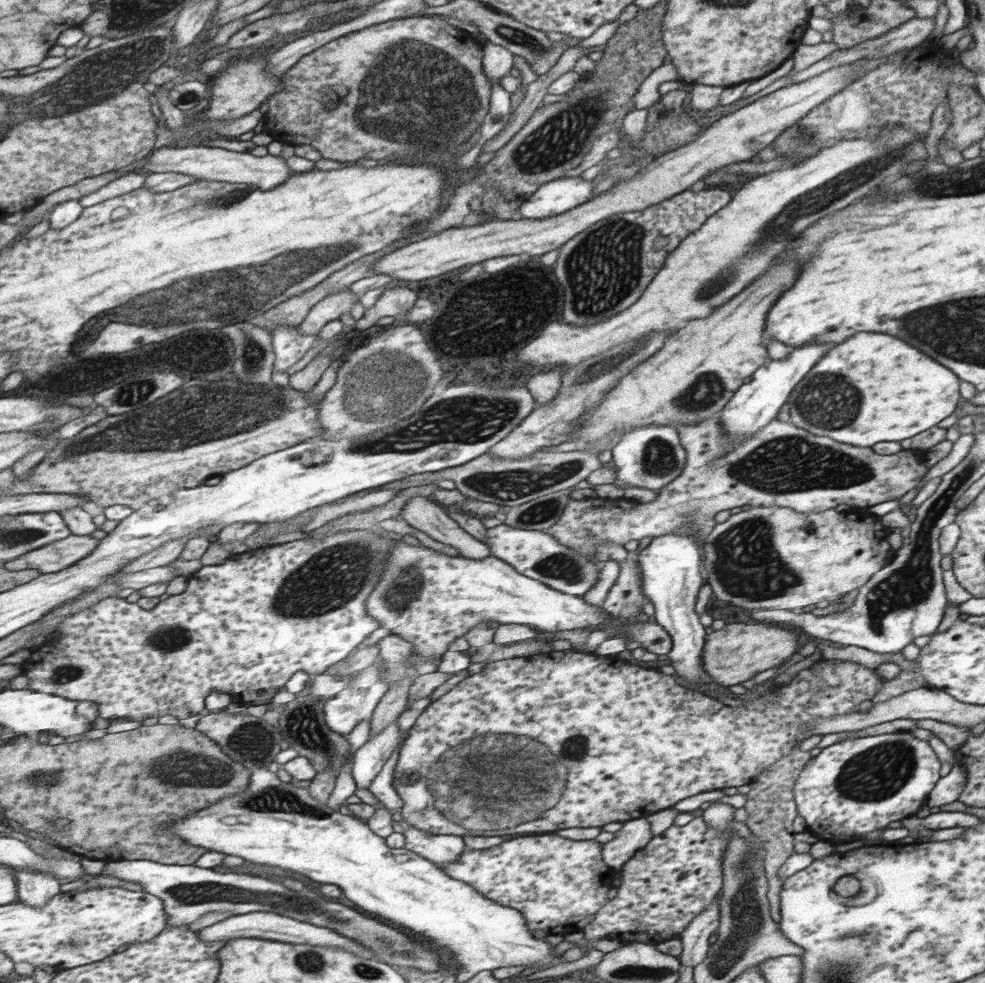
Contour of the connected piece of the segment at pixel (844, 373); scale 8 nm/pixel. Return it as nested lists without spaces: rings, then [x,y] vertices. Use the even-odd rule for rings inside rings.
[[[854,334],[854,338],[834,346],[834,350],[830,350],[816,366],[818,370],[811,370],[814,374],[802,379],[789,398],[789,422],[798,429],[804,428],[812,434],[822,434],[852,446],[874,446],[876,442],[900,442],[912,438],[948,418],[960,400],[960,380],[954,372],[888,334]]]

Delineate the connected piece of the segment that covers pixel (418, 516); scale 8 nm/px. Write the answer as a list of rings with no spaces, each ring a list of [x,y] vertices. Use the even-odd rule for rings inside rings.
[[[415,496],[406,501],[400,517],[432,540],[458,548],[459,555],[466,558],[478,560],[491,555],[486,543],[476,540],[462,530],[442,509],[442,505],[430,496]]]

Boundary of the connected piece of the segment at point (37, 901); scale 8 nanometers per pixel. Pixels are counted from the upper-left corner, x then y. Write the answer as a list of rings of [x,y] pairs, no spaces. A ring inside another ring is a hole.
[[[20,871],[17,878],[19,901],[32,907],[44,908],[62,893],[62,882],[56,875]]]

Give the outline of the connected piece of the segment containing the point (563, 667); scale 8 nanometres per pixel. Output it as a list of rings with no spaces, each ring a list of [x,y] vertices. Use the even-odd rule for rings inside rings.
[[[569,650],[494,661],[488,663],[482,672],[461,680],[437,701],[432,701],[419,715],[409,730],[406,740],[400,744],[399,759],[395,766],[392,784],[404,801],[401,810],[402,823],[432,834],[461,837],[468,834],[492,834],[492,836],[502,834],[504,836],[504,834],[530,834],[530,832],[532,834],[536,832],[561,833],[568,828],[600,828],[610,822],[624,823],[635,817],[647,817],[678,804],[684,798],[690,798],[694,794],[700,794],[712,788],[718,790],[718,788],[728,788],[728,786],[737,787],[749,784],[762,770],[776,764],[782,757],[790,754],[795,746],[799,746],[803,740],[813,735],[805,730],[809,722],[817,721],[819,718],[853,713],[860,702],[874,698],[876,693],[882,690],[885,681],[876,669],[867,668],[856,662],[822,658],[811,667],[802,670],[789,684],[776,688],[775,699],[772,702],[753,699],[748,701],[747,705],[743,703],[740,706],[728,706],[721,704],[718,699],[686,687],[676,677],[666,676],[658,669],[640,668],[640,666],[630,666],[630,664],[620,664],[618,668],[614,668],[612,664],[604,664],[604,657],[594,652],[583,653],[578,650]]]

